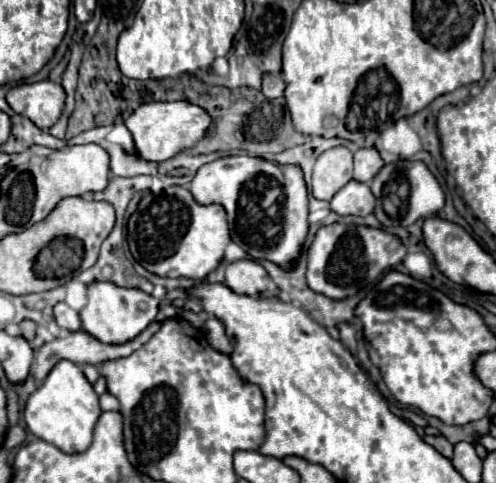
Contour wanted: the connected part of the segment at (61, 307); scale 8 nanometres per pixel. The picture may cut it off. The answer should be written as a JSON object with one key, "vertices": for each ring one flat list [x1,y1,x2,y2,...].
{"vertices":[[67,303,55,305,55,319,57,319,57,325,67,331,81,331,79,313,75,309,71,309]]}

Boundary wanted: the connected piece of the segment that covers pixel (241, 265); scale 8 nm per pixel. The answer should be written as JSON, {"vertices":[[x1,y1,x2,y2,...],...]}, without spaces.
{"vertices":[[241,259,235,263,229,263,225,269,225,283,241,295,259,295,263,293,269,283,271,277,265,271,265,267,253,259]]}

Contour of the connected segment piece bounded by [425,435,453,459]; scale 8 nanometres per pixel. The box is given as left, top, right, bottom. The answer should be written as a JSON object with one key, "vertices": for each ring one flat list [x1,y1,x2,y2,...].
{"vertices":[[425,435,425,441,429,443,429,445,433,445,443,457,451,457,453,455,453,445,443,437,443,435,437,435,437,437,433,437,433,435]]}

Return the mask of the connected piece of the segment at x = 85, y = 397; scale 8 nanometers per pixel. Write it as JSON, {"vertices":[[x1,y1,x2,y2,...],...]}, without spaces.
{"vertices":[[61,361,51,369,43,385,27,399,23,411,29,431,39,439,53,443,65,453,81,453,91,445,93,427,99,415,99,397,93,391,93,385,83,375,83,369,69,361]]}

